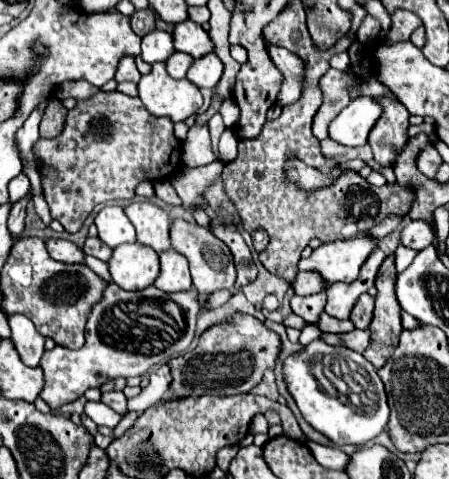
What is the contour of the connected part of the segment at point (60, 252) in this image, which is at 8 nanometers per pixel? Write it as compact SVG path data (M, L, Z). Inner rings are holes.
M48 240L48 254L64 264L84 264L84 252L68 240Z

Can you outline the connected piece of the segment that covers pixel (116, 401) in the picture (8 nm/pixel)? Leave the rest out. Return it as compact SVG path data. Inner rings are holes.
M112 390L112 392L102 392L102 398L100 398L106 406L114 408L116 412L120 414L126 414L126 396L124 392L118 392L118 390Z

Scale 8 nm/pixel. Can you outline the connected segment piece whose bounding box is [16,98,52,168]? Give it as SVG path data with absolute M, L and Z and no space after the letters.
M46 98L46 100L42 102L42 106L38 106L38 110L34 110L34 112L26 118L24 126L16 132L16 142L18 142L20 158L32 162L36 168L42 168L42 164L40 164L40 160L34 156L32 146L34 146L36 140L40 138L40 136L38 136L38 124L40 124L40 118L42 118L42 114L44 114L44 108L46 108L48 100L52 100L52 98Z

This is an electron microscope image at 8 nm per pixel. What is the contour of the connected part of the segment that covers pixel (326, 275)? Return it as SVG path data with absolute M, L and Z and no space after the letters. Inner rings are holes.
M356 236L352 240L336 240L330 244L322 244L312 252L308 260L300 260L299 271L318 272L324 286L336 282L354 282L358 278L358 270L370 252L378 246L374 238Z

